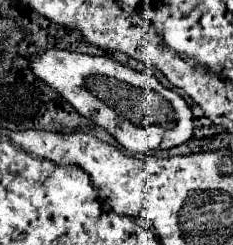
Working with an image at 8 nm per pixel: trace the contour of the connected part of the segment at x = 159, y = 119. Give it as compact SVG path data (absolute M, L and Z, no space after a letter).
M48 49L42 55L38 55L32 61L32 71L38 75L46 85L50 85L54 91L58 91L82 117L92 119L100 127L104 127L124 149L130 153L154 153L154 151L166 151L178 145L188 143L194 137L194 115L188 103L174 91L166 89L156 77L146 75L142 71L124 67L108 57L92 57L72 51L60 51L60 49Z

